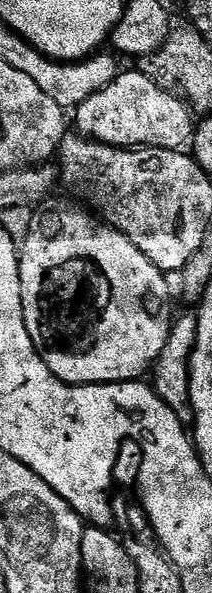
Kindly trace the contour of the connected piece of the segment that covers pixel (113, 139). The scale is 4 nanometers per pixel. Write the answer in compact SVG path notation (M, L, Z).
M141 69L123 70L103 91L81 103L76 115L77 130L83 136L123 149L158 147L162 151L176 151L191 142L196 130L189 106L178 95L160 89Z

